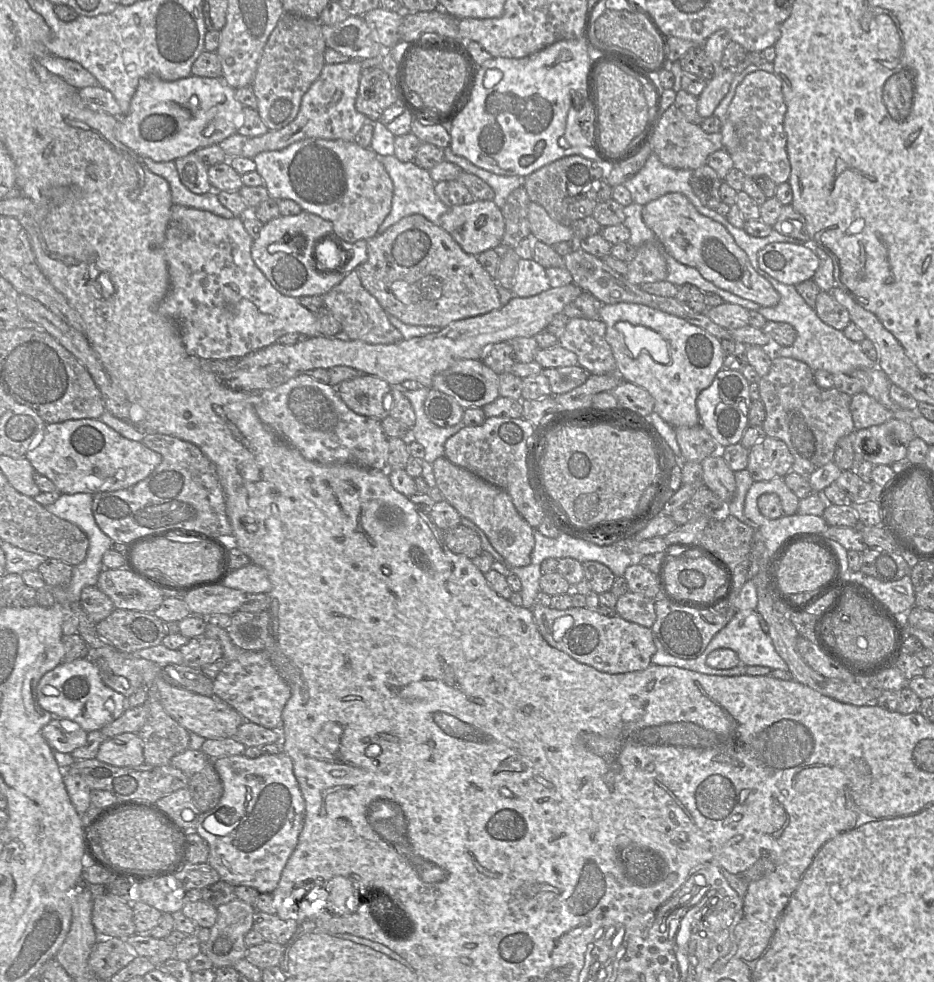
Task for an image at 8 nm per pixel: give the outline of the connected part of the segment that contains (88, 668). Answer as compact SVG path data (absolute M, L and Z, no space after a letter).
M88 658L62 662L45 673L36 686L36 699L53 718L76 722L87 733L101 730L125 711L125 696L104 684L96 664Z

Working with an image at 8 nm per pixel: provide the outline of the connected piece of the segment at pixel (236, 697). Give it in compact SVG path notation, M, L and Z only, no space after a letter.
M242 651L238 658L226 663L213 679L213 692L233 707L244 719L260 726L281 730L282 711L291 690L270 662L265 651Z

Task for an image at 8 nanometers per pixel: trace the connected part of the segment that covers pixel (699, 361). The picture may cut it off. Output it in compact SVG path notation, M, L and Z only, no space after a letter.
M625 302L617 304L602 304L599 311L599 319L601 319L606 325L606 340L610 345L613 352L613 356L615 358L617 373L624 381L636 384L649 392L649 394L654 399L654 413L674 428L694 427L699 425L701 421L696 404L697 397L704 389L711 385L716 374L724 368L725 355L721 347L721 340L704 330L703 328L690 324L682 318L651 308L643 304Z

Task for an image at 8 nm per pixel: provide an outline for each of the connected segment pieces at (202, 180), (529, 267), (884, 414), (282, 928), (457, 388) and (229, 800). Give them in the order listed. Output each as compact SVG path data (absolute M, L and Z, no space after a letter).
M195 153L176 159L176 168L181 182L195 194L205 194L212 190L208 179L208 167Z
M519 259L512 293L521 298L535 296L551 288L546 268L533 259Z
M865 392L852 396L850 411L856 431L882 424L894 417L892 411Z
M255 911L253 928L265 941L285 945L293 936L297 927L295 920L283 920L276 914Z
M459 360L433 377L432 388L453 397L464 409L482 408L499 395L499 375L482 360Z
M284 752L276 755L262 754L253 759L245 755L236 755L210 760L213 761L214 768L221 779L223 794L218 804L213 809L200 815L195 829L199 836L201 836L209 846L208 863L218 872L221 880L234 887L249 886L256 889L259 893L272 893L276 889L283 869L297 846L305 817L305 801L293 773L293 761Z

